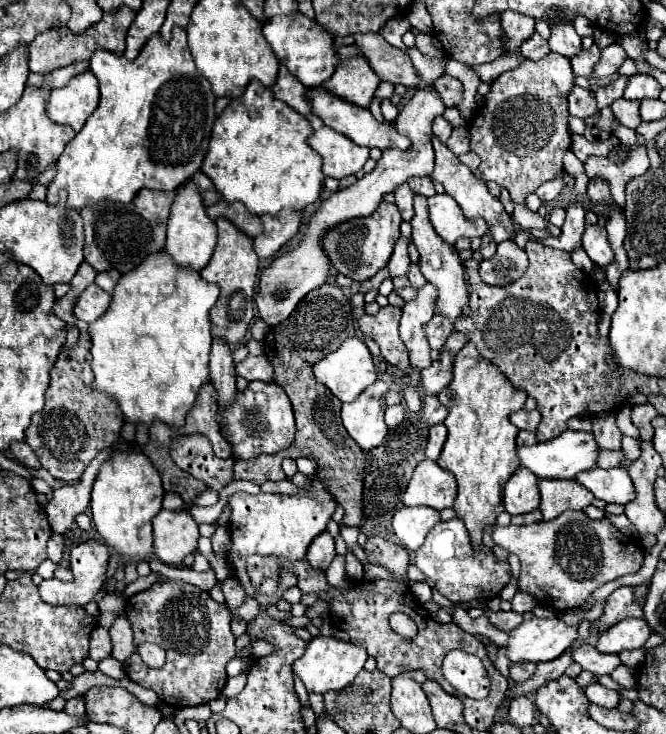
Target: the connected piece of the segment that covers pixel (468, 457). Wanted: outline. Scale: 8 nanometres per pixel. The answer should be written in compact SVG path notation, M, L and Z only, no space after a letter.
M468 343L456 353L454 379L438 393L440 403L450 409L444 421L448 427L448 439L438 463L452 471L458 481L454 509L466 523L476 549L482 545L484 527L494 525L498 513L504 511L502 489L520 465L516 455L518 427L514 427L508 417L524 407L526 397L528 395L522 389L512 387L512 383L498 371L498 367L494 367L494 363L482 359L474 343Z

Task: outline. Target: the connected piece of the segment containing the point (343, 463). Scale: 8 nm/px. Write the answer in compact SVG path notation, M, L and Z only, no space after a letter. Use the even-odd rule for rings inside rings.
M324 283L322 287L310 291L286 321L268 331L264 339L264 355L274 367L274 383L278 383L292 401L296 415L296 439L292 447L280 453L260 455L252 461L236 461L234 479L254 481L256 485L262 485L268 479L280 481L284 479L280 471L280 463L284 457L314 457L318 463L318 477L328 485L330 493L346 511L342 525L362 527L362 487L366 453L348 435L340 421L342 403L334 395L330 395L328 389L320 385L312 373L312 365L318 363L326 353L336 351L348 335L354 335L354 315L350 301L338 287L330 283Z

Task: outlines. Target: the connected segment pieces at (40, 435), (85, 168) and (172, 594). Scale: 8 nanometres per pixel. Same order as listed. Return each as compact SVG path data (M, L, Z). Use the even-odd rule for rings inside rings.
M80 333L78 343L70 349L62 349L52 373L50 373L50 387L46 391L46 405L40 413L32 415L32 421L26 429L26 443L32 447L32 451L38 455L38 461L44 469L50 471L54 479L62 479L66 483L74 483L82 477L86 465L106 447L112 447L120 439L120 427L124 423L122 411L114 407L114 399L106 399L106 395L98 395L94 391L94 375L90 369L90 335Z
M174 27L174 37L170 41L164 41L160 33L152 35L134 61L100 49L90 59L90 71L96 75L100 85L100 103L84 123L82 131L76 133L58 157L58 173L48 185L48 203L58 203L58 193L62 189L68 193L66 205L72 209L82 209L84 205L102 199L130 203L142 187L174 191L200 169L216 121L216 95L210 91L210 83L206 83L206 79L196 71L186 45L186 29Z
M158 581L154 583L150 589L146 591L140 591L132 597L128 597L126 601L126 609L124 609L130 625L132 625L132 631L134 631L134 643L140 645L144 641L150 641L150 643L158 643L160 647L164 647L166 651L166 665L162 669L150 669L136 653L132 653L128 657L128 661L124 663L124 671L126 675L146 687L146 689L152 689L162 703L174 707L174 709L180 709L180 707L192 707L192 705L202 705L202 703L208 703L216 697L220 697L224 685L226 685L226 663L230 659L234 659L236 655L236 647L234 647L234 635L230 631L230 621L232 621L232 613L228 611L226 603L216 603L208 591L196 587L196 585L190 585L190 583L184 583L184 581Z

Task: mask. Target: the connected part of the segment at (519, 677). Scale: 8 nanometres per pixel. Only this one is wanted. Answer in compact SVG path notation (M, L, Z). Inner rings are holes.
M512 663L510 665L510 677L518 683L530 679L536 671L536 663Z

